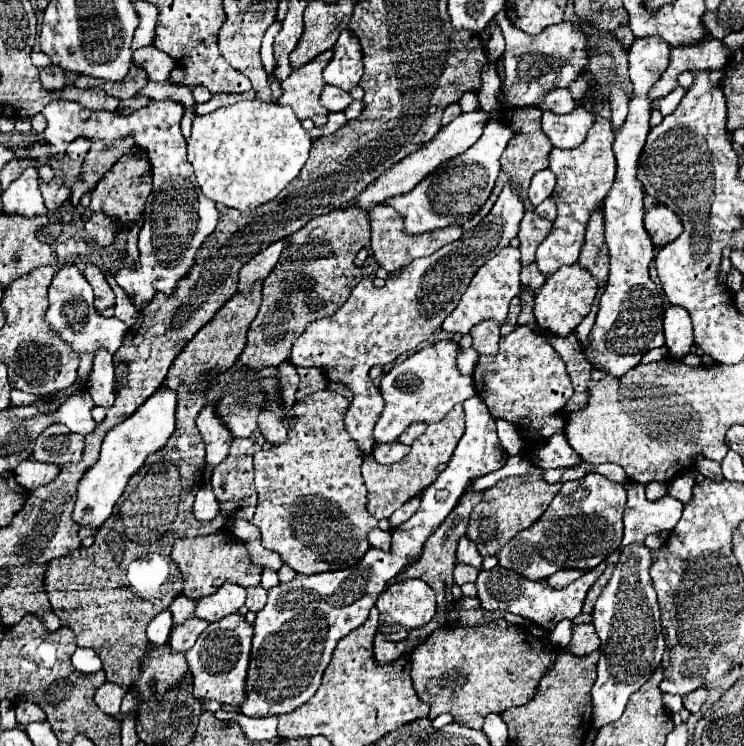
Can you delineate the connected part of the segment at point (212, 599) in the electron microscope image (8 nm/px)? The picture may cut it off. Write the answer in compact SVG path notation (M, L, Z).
M224 582L224 586L220 586L216 594L196 602L196 616L206 618L208 622L216 622L232 612L238 612L244 600L246 600L246 590L242 586Z

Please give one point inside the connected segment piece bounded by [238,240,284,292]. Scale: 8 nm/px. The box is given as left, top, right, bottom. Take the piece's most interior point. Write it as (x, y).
(257, 269)

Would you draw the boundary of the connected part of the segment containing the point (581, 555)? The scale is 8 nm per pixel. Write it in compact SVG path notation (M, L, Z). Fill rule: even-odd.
M590 472L588 476L564 482L562 490L554 496L548 510L526 530L518 532L498 554L498 562L502 568L514 570L530 580L546 580L550 574L564 570L564 568L578 568L578 570L592 570L600 562L604 562L622 540L622 514L626 510L626 490L622 484L610 482L602 474Z

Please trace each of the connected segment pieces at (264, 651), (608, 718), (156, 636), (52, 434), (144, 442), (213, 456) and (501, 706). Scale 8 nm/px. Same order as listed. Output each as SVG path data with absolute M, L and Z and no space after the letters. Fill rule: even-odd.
M473 396L462 405L466 414L464 436L460 438L446 470L442 470L438 478L424 490L420 508L408 522L392 530L392 546L388 552L370 546L364 558L352 568L320 572L312 576L296 574L294 580L268 590L268 602L256 614L252 624L254 642L246 678L248 698L244 706L236 708L238 712L248 716L278 716L306 704L316 694L324 668L328 666L338 640L366 622L370 608L378 600L378 594L396 574L400 574L420 556L426 538L434 534L440 522L450 514L466 486L484 472L488 474L504 466L508 456L500 446L494 418L490 416L482 399Z
M644 544L626 546L620 554L612 578L596 600L592 618L602 642L602 658L598 662L598 678L592 686L594 728L616 722L622 716L628 698L660 666L664 654L664 636L660 628L660 608L656 592L652 590L652 580L648 574L650 562L650 550Z
M160 612L150 624L148 624L148 640L152 644L164 644L172 630L172 616L170 612Z
M52 424L36 438L32 458L38 462L64 466L68 462L78 462L82 450L84 450L84 436L70 432L62 424Z
M160 386L158 392L152 394L130 418L116 424L104 436L98 462L78 482L78 498L76 498L72 518L80 526L100 528L104 524L104 520L112 514L114 504L122 496L130 476L146 462L146 458L150 454L158 452L168 442L168 438L172 436L174 412L176 412L176 394L170 388Z
M208 404L202 408L202 412L196 418L200 436L206 444L206 476L212 474L212 470L228 456L228 448L232 444L232 434L228 434L226 426L216 418L214 404Z
M506 620L486 626L446 626L414 648L410 676L418 698L430 706L430 718L448 712L456 724L480 730L488 714L502 714L506 708L526 704L556 654L556 650L544 654L538 638Z

